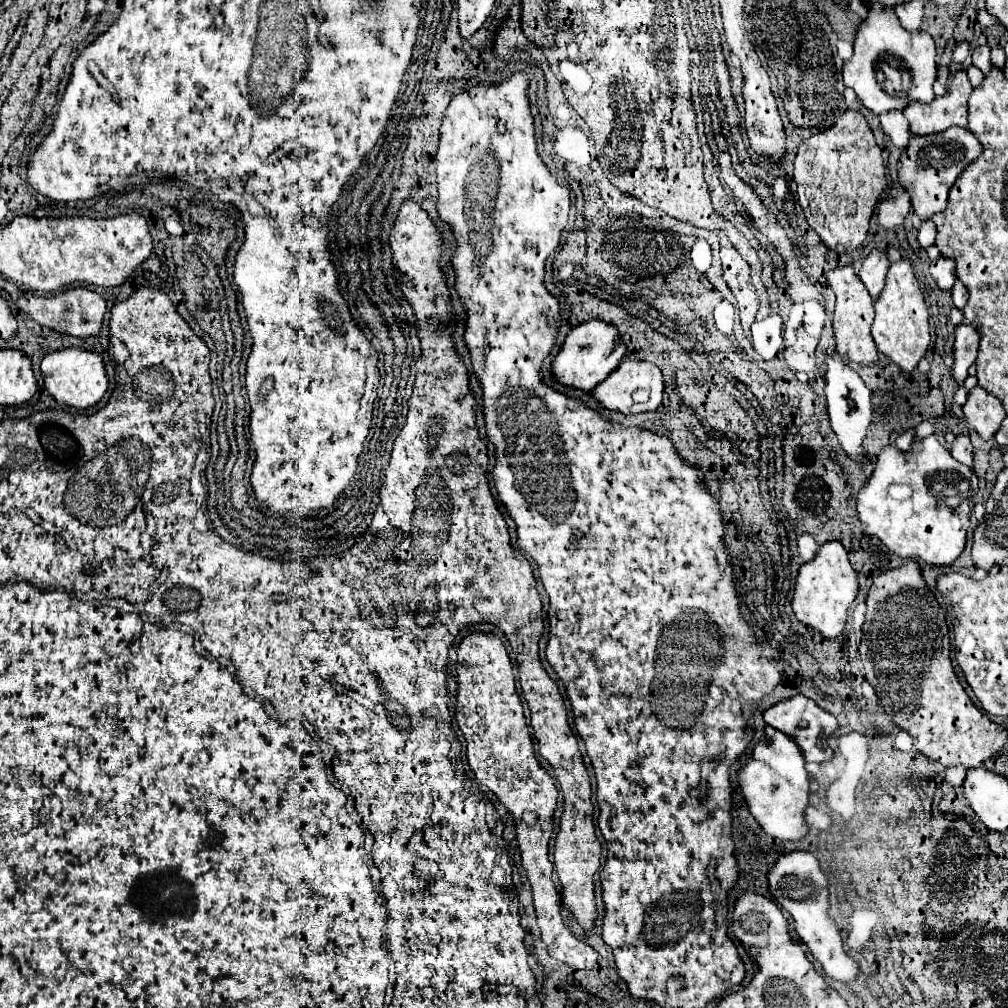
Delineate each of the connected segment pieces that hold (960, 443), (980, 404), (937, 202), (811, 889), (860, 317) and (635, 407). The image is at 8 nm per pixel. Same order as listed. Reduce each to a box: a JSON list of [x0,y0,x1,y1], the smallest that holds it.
[[952,434,972,466],[964,384,1004,440],[898,126,982,220],[768,850,860,982],[826,266,878,366],[592,358,664,414]]

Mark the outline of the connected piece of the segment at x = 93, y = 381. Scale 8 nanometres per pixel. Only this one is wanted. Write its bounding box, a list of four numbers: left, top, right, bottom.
[40,348,108,410]

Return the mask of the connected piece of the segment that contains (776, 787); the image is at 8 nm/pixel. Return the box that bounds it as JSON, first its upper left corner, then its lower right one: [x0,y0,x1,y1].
[738,726,810,840]

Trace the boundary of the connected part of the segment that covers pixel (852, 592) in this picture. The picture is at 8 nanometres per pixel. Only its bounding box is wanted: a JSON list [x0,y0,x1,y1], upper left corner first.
[792,540,860,638]

